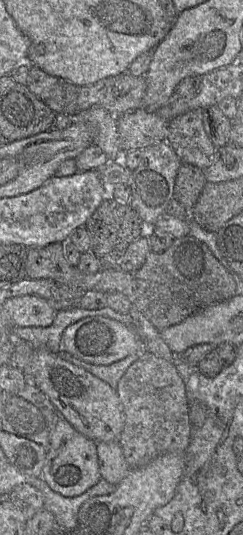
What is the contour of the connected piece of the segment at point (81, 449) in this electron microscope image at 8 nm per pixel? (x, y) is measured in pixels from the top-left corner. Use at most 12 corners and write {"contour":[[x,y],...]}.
{"contour":[[59,414],[41,477],[64,497],[101,479],[97,442]]}

